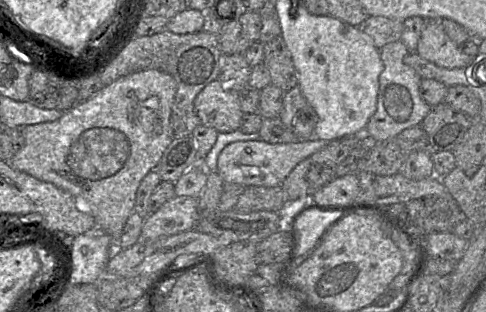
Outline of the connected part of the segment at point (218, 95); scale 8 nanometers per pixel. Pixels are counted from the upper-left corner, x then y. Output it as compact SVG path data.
M221 81L209 83L194 101L200 125L229 133L240 129L243 112L237 92L228 89Z

